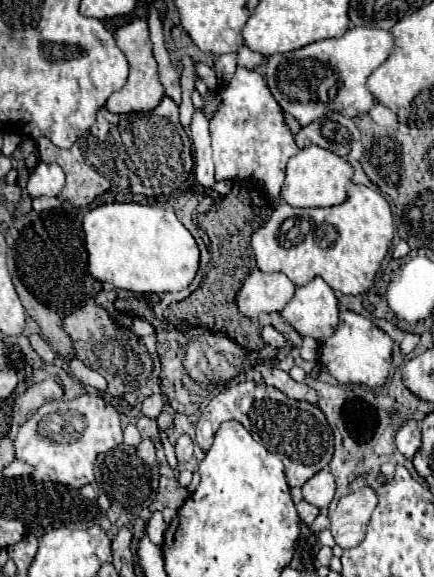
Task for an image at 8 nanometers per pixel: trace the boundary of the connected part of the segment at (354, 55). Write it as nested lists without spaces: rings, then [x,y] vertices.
[[[351,26],[341,38],[313,42],[311,46],[285,54],[273,54],[265,66],[265,82],[277,104],[301,126],[311,124],[327,112],[341,112],[343,116],[355,118],[367,114],[371,104],[375,104],[365,88],[365,80],[387,60],[391,48],[393,40],[389,30]]]

